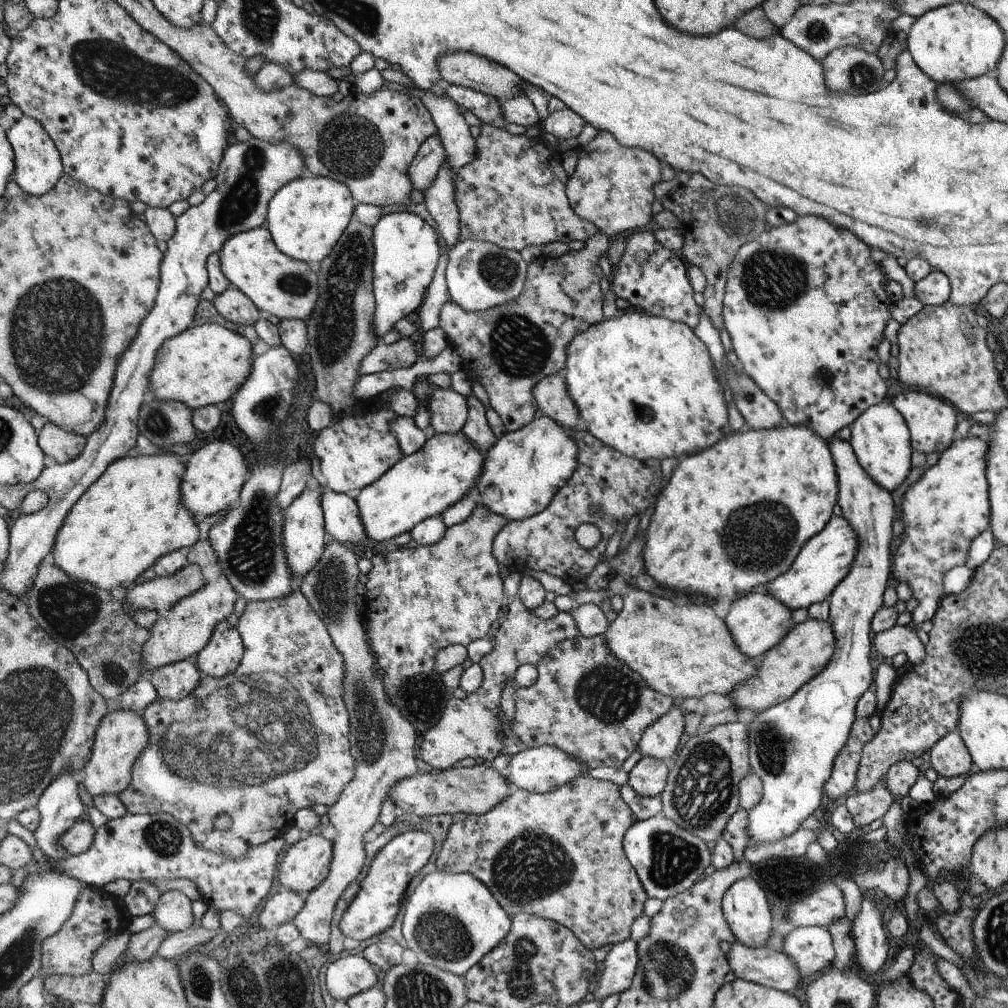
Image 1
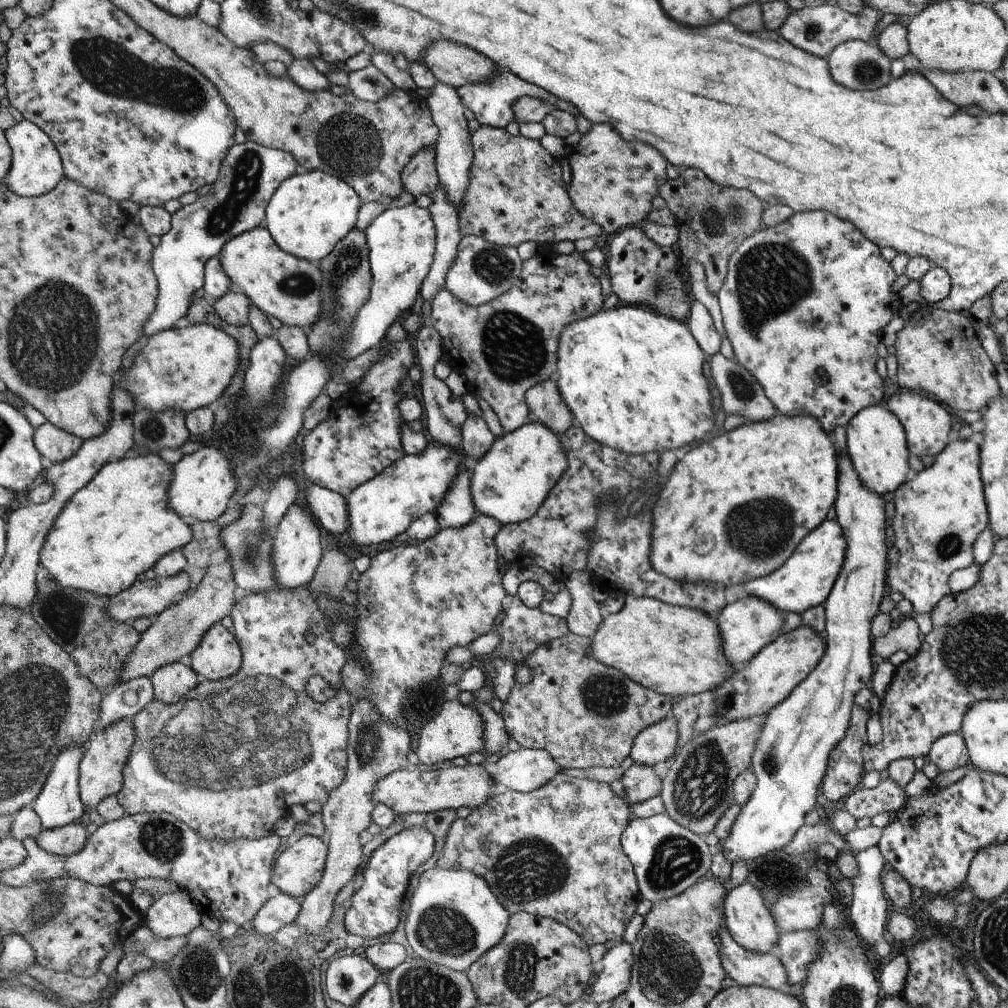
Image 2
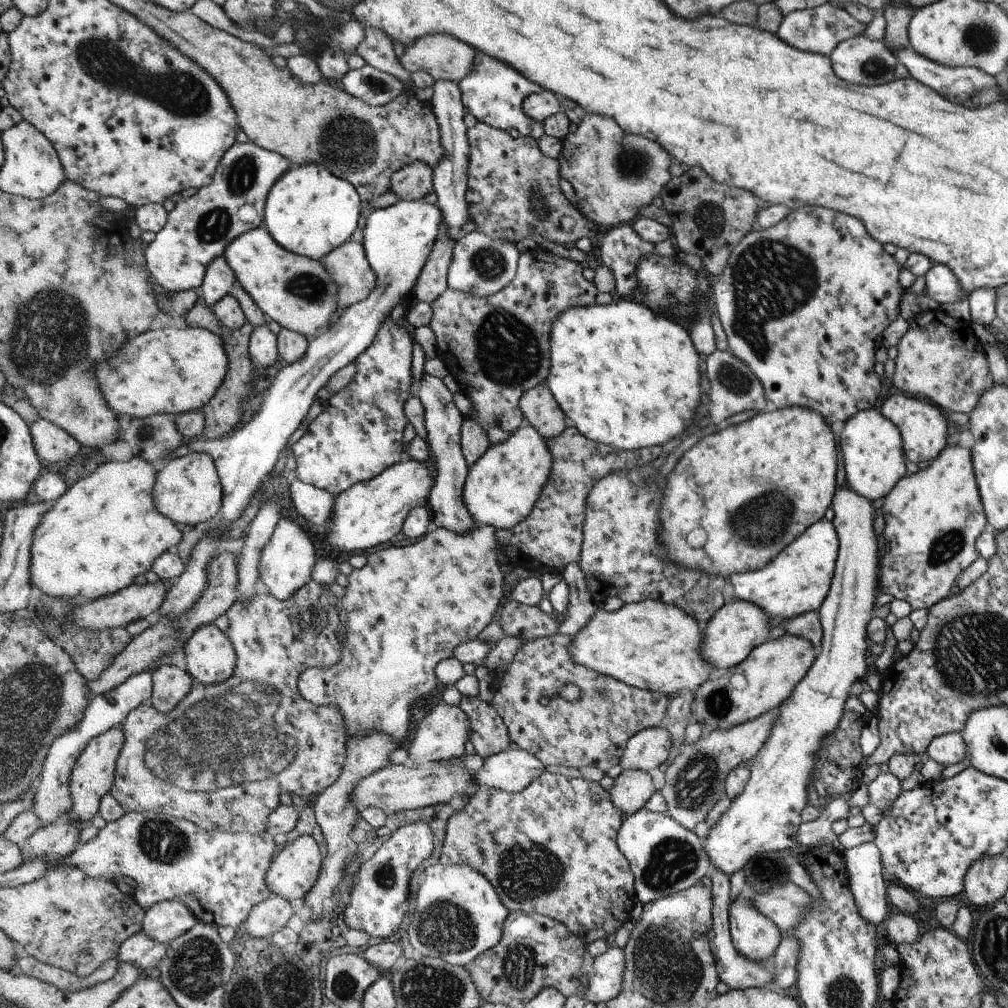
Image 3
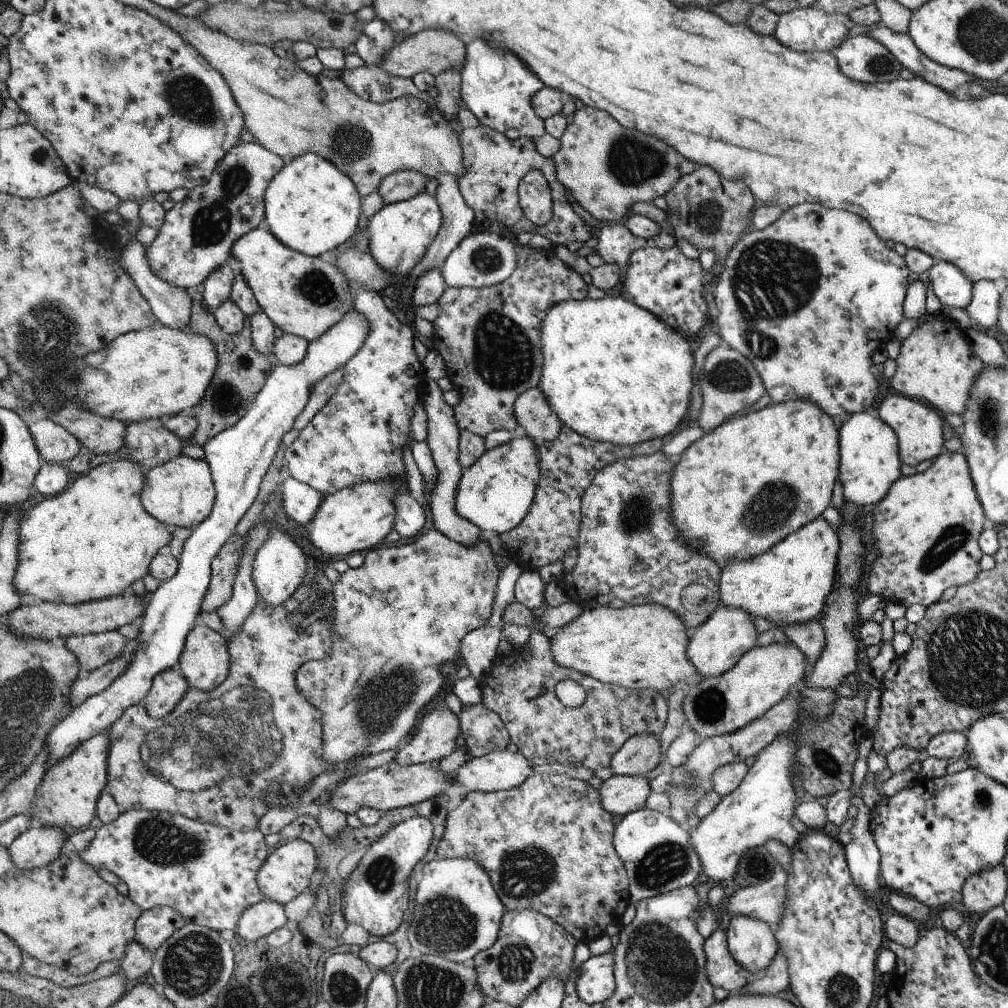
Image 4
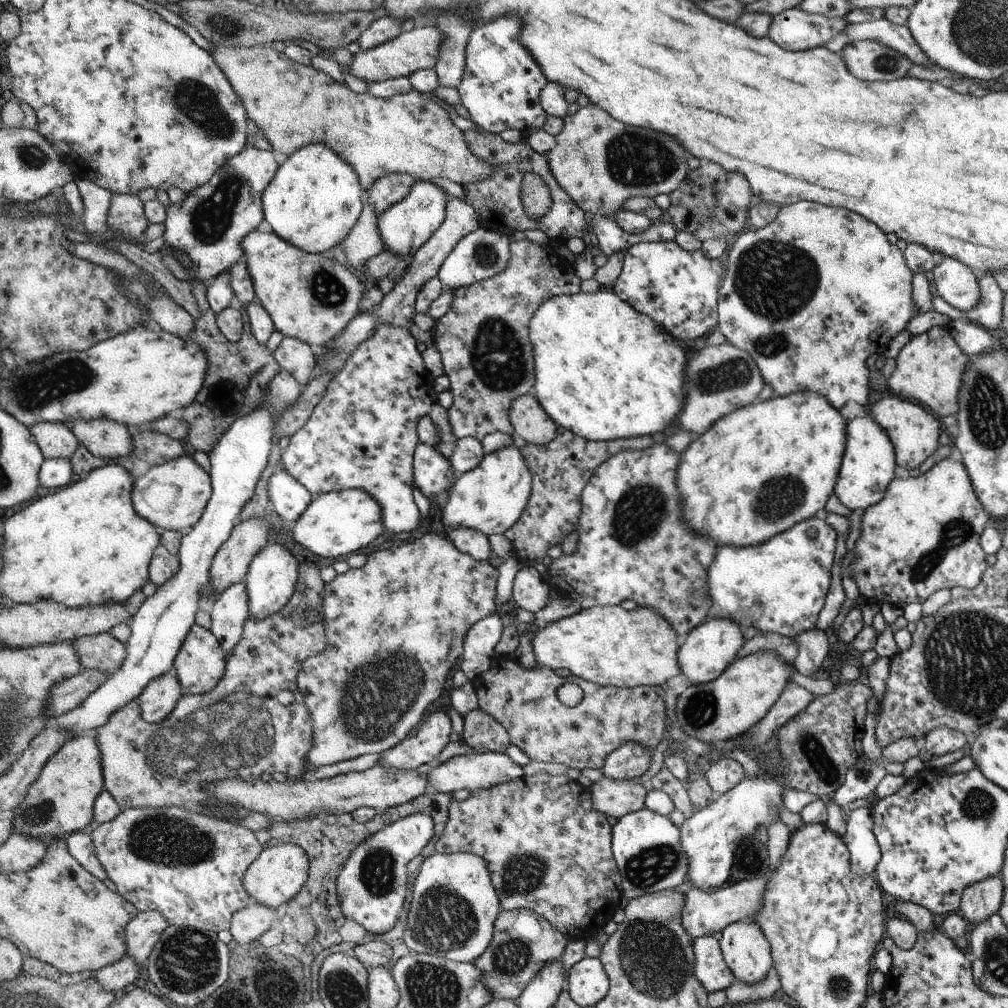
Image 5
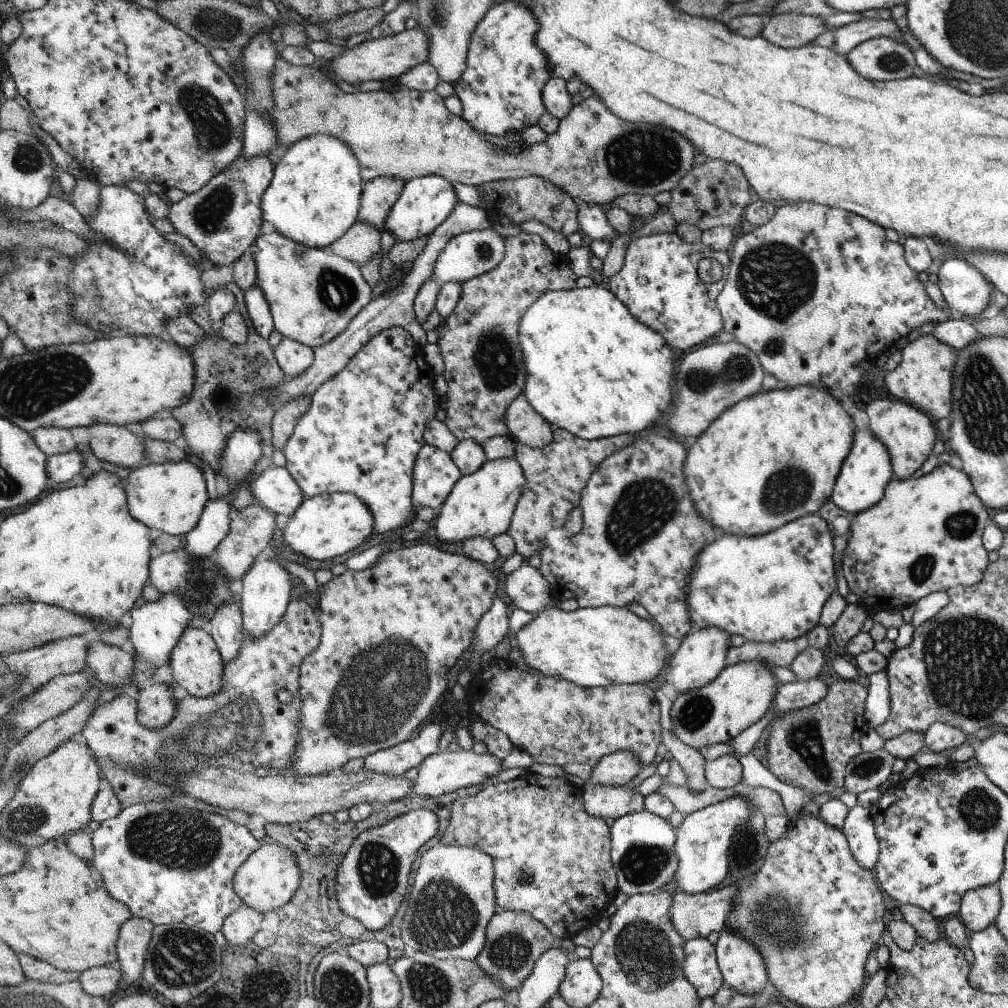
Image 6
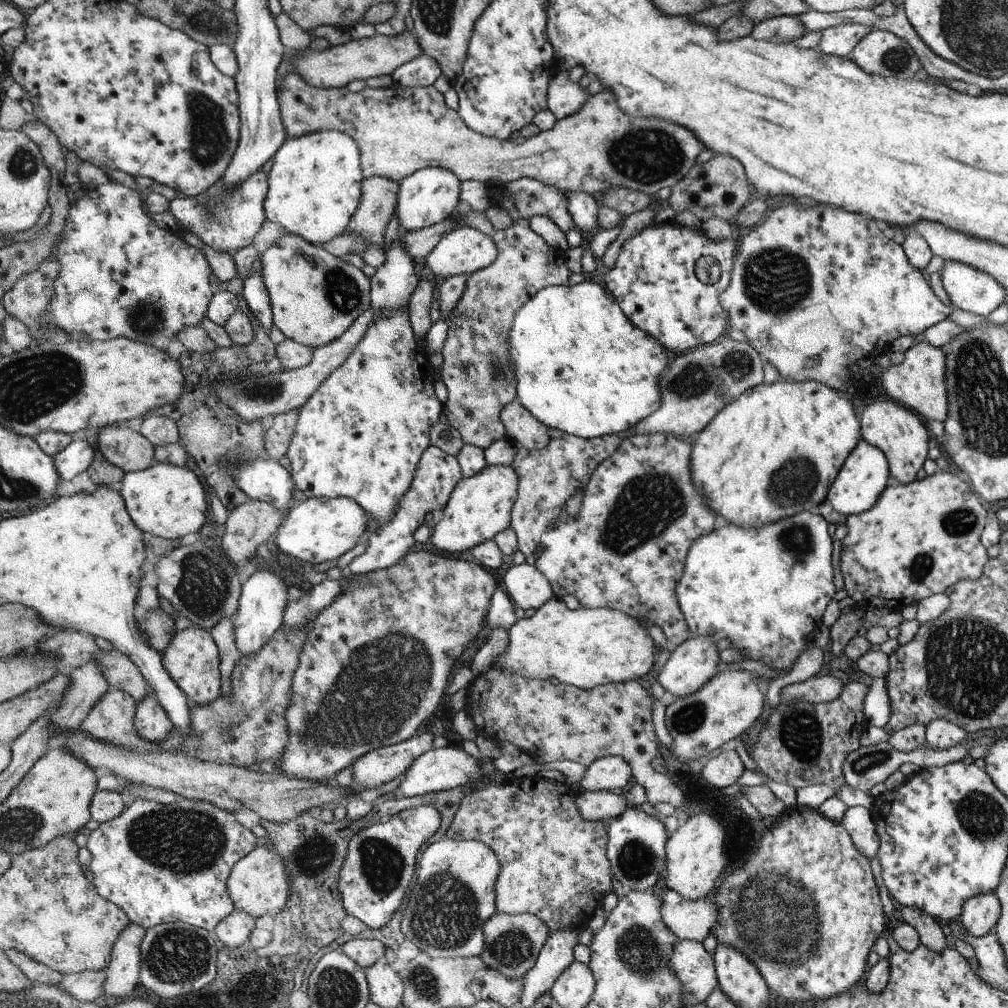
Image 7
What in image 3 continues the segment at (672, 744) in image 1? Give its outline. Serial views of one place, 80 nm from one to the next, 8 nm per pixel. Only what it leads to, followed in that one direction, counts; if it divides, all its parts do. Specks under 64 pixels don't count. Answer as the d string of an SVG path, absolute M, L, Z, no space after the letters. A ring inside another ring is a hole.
M665 725L641 730L636 736L630 737L620 765L626 770L650 772L668 760L672 744L672 737Z

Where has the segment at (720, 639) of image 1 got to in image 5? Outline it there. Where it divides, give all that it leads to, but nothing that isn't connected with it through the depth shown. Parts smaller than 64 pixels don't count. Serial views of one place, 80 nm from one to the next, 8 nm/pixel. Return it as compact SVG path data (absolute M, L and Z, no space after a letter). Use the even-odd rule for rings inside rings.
M620 605L614 606L597 606L589 609L582 609L580 613L564 617L554 624L547 625L544 629L537 628L536 636L531 640L533 651L537 662L542 667L548 667L560 673L567 674L572 679L582 679L590 681L600 686L613 686L622 688L634 688L639 686L655 686L655 688L662 688L666 681L670 680L672 676L676 676L681 672L681 664L679 659L680 648L676 643L677 631L674 630L672 623L669 623L657 610L650 607L637 607L633 610L625 610Z

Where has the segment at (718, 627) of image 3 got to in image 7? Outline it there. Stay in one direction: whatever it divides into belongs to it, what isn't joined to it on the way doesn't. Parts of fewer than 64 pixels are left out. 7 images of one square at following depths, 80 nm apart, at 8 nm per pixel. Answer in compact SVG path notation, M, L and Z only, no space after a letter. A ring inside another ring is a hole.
M695 635L692 638L686 639L682 644L679 644L675 650L668 653L664 658L665 665L658 676L659 683L677 698L685 697L686 695L696 693L700 690L714 675L717 674L718 664L720 661L720 651L716 643L718 639L712 635Z

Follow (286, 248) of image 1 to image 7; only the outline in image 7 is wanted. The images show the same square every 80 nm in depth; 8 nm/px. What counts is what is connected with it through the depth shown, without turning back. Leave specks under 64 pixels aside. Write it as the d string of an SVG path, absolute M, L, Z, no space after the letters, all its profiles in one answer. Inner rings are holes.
M317 131L295 139L291 137L278 149L273 159L264 201L266 218L278 222L290 235L299 236L313 245L323 246L333 238L340 237L360 208L360 184L364 183L358 142L342 131Z

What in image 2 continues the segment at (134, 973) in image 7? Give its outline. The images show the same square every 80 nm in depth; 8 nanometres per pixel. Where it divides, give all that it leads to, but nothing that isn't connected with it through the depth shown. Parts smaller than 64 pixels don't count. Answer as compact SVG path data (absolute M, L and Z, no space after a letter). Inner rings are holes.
M181 891L157 896L144 915L146 926L163 939L189 935L203 921L201 911L187 893Z

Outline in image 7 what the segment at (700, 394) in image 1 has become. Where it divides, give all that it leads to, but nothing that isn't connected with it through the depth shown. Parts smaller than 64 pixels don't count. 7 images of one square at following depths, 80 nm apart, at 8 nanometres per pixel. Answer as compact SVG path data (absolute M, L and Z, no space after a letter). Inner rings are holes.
M599 279L584 281L575 286L549 286L539 290L520 310L517 310L509 334L509 345L511 363L515 366L514 374L517 376L517 399L526 407L526 410L529 410L540 422L550 428L566 431L568 434L585 439L613 434L627 435L640 421L644 421L660 408L661 376L668 369L668 354L657 338L633 323L621 309L621 305L614 295L604 288Z

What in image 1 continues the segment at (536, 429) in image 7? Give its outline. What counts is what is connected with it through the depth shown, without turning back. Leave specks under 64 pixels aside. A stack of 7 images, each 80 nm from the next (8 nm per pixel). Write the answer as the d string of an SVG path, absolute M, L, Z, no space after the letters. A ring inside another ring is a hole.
M564 371L540 381L533 390L533 394L540 407L539 416L549 416L561 423L566 430L573 431L581 417L581 411L578 410L577 403L569 393Z

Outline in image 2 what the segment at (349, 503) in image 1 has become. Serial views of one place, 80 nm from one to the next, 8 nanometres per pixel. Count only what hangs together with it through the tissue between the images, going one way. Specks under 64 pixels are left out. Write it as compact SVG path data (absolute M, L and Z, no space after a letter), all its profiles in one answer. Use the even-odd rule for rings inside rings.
M318 485L306 487L306 508L312 510L330 534L344 534L349 530L349 506L347 500L340 493L319 487Z

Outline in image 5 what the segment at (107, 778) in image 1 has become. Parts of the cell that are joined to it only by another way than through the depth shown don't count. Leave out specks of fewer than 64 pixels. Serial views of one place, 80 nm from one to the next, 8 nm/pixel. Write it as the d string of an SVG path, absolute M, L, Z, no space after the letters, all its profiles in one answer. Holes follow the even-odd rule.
M92 733L66 741L46 763L41 777L31 788L29 797L14 810L17 832L43 839L61 838L82 830L92 822L94 800L104 788L100 743Z

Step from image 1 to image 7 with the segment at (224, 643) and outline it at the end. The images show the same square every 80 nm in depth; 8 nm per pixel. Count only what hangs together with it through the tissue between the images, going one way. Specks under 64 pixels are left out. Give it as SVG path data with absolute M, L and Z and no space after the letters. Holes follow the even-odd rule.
M190 627L176 632L172 642L162 652L162 664L172 680L187 694L190 704L208 705L220 696L220 660L217 644L209 631L202 627Z

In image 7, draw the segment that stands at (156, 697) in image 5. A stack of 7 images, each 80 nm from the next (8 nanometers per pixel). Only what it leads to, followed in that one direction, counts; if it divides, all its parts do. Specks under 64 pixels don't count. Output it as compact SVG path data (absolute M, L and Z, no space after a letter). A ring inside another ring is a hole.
M148 693L137 703L136 729L143 739L149 741L162 740L172 729L173 724L154 694Z

